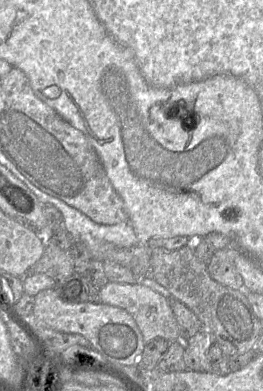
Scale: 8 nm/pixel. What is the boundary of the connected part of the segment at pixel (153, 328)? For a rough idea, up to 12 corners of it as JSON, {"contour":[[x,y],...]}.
{"contour":[[140,281],[108,282],[99,301],[130,313],[145,344],[179,339],[169,300]]}

